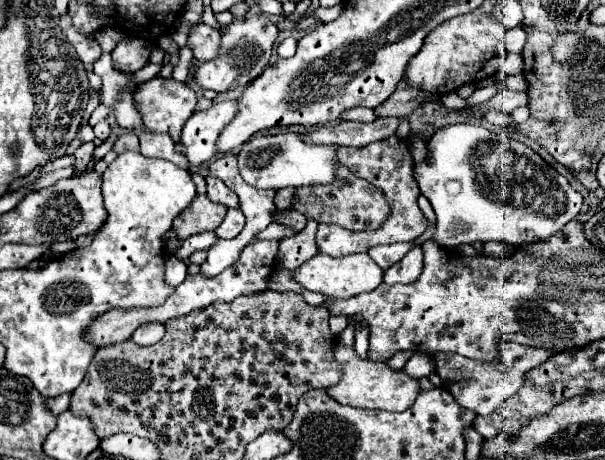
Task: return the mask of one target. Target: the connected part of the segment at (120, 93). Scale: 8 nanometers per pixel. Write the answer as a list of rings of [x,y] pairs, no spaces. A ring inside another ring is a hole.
[[[104,52],[100,60],[96,60],[94,74],[102,78],[102,104],[114,112],[118,126],[124,130],[140,130],[144,122],[134,102],[134,92],[138,84],[132,82],[132,74],[116,70],[108,52]]]

